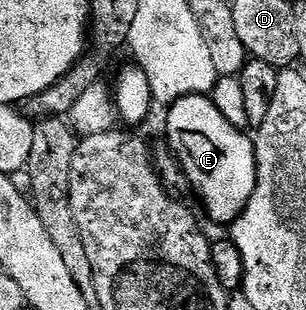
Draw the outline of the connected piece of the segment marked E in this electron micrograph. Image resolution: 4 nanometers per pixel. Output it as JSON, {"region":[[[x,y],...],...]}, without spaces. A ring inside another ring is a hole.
{"region":[[[208,95],[182,97],[171,104],[167,112],[167,144],[182,166],[184,179],[193,186],[215,221],[224,226],[234,223],[256,190],[254,139],[233,127]]]}

